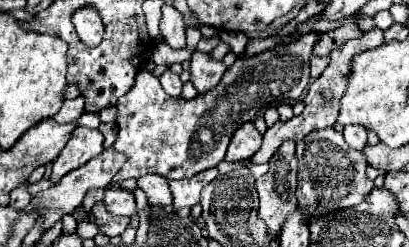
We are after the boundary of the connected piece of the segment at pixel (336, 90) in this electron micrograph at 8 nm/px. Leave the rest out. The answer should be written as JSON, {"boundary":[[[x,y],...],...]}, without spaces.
{"boundary":[[[372,28],[368,32],[362,32],[360,38],[354,38],[354,40],[346,40],[340,48],[336,48],[332,54],[330,54],[330,64],[328,68],[322,72],[320,78],[316,78],[308,92],[306,92],[306,98],[304,98],[304,110],[302,114],[290,118],[288,122],[278,122],[274,126],[270,126],[262,138],[262,146],[260,150],[250,158],[252,164],[264,164],[270,160],[270,156],[274,154],[274,150],[282,144],[282,140],[286,138],[292,138],[292,140],[302,140],[304,136],[308,136],[312,130],[320,130],[320,128],[330,128],[336,124],[336,118],[338,118],[338,98],[342,98],[342,90],[346,90],[346,70],[350,68],[350,62],[352,62],[352,56],[354,54],[360,54],[360,52],[366,52],[366,50],[372,50],[372,48],[378,48],[384,44],[384,32],[380,28]]]}

